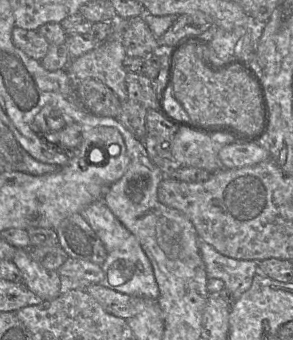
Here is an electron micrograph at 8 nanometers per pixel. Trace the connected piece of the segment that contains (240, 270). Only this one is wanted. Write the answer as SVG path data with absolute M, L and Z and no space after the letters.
M202 240L198 247L208 279L222 280L235 300L250 288L260 261L226 257Z

